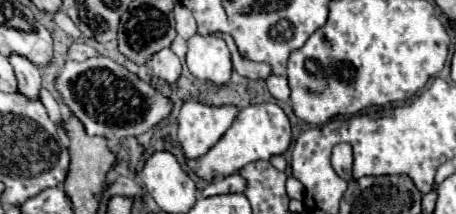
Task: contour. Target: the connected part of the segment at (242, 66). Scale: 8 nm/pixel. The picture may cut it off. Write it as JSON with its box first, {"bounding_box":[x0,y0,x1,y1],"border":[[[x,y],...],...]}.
{"bounding_box":[228,42,270,80],"border":[[[228,42],[230,46],[230,54],[232,54],[232,64],[234,64],[234,70],[244,76],[244,78],[250,78],[250,80],[260,80],[260,78],[268,78],[270,76],[270,64],[264,64],[264,62],[252,62],[252,60],[244,60],[234,42]]]}

